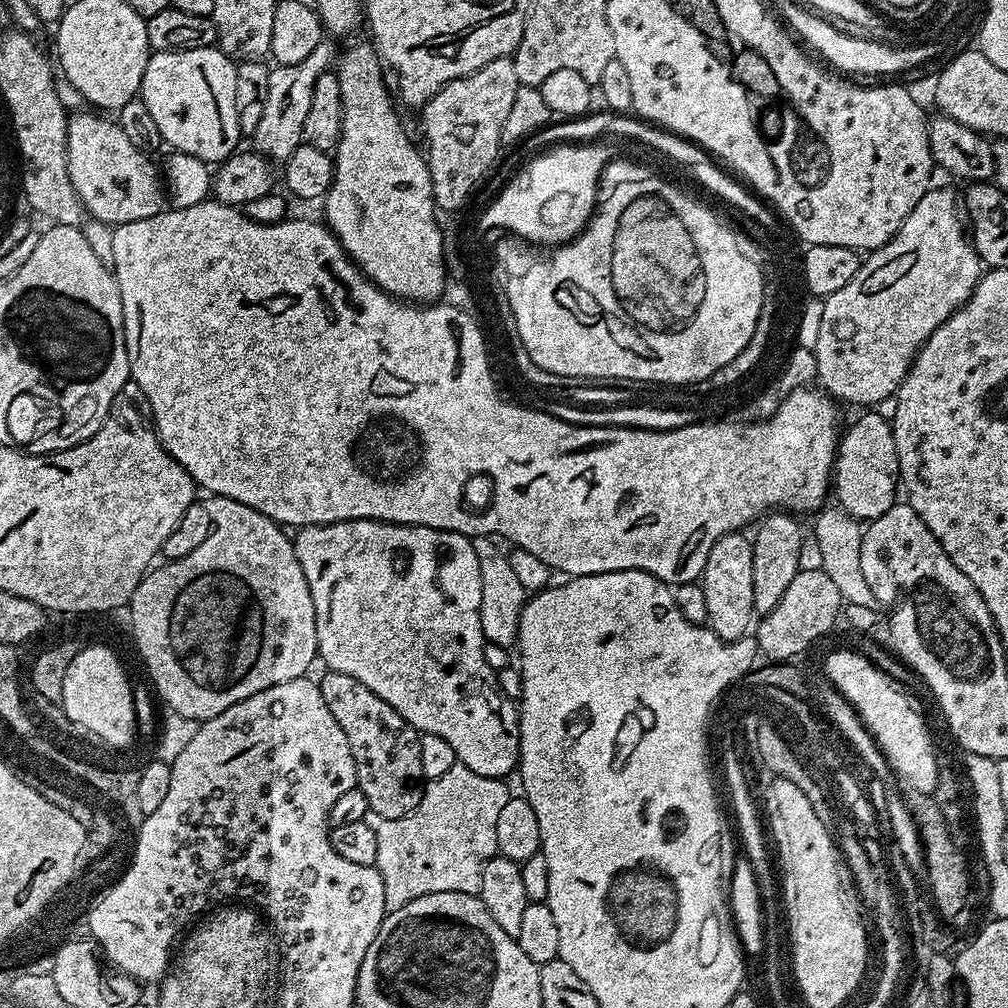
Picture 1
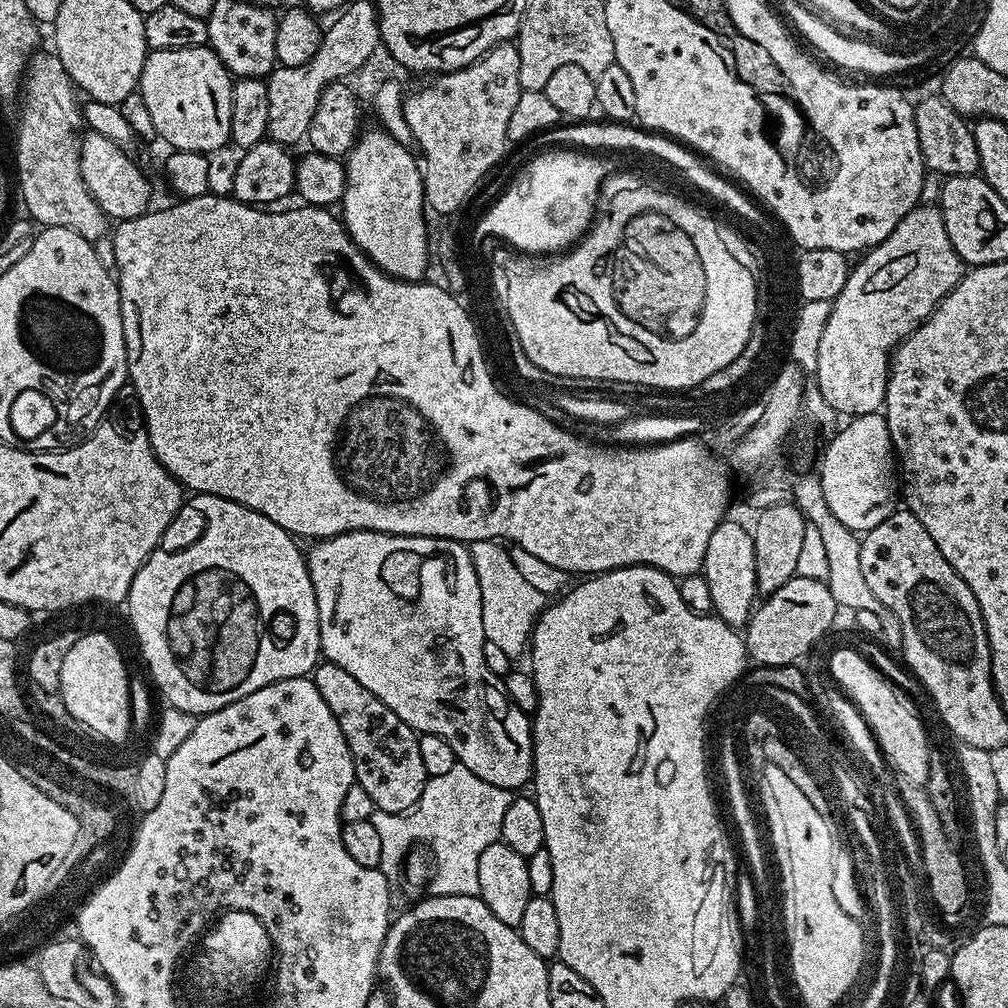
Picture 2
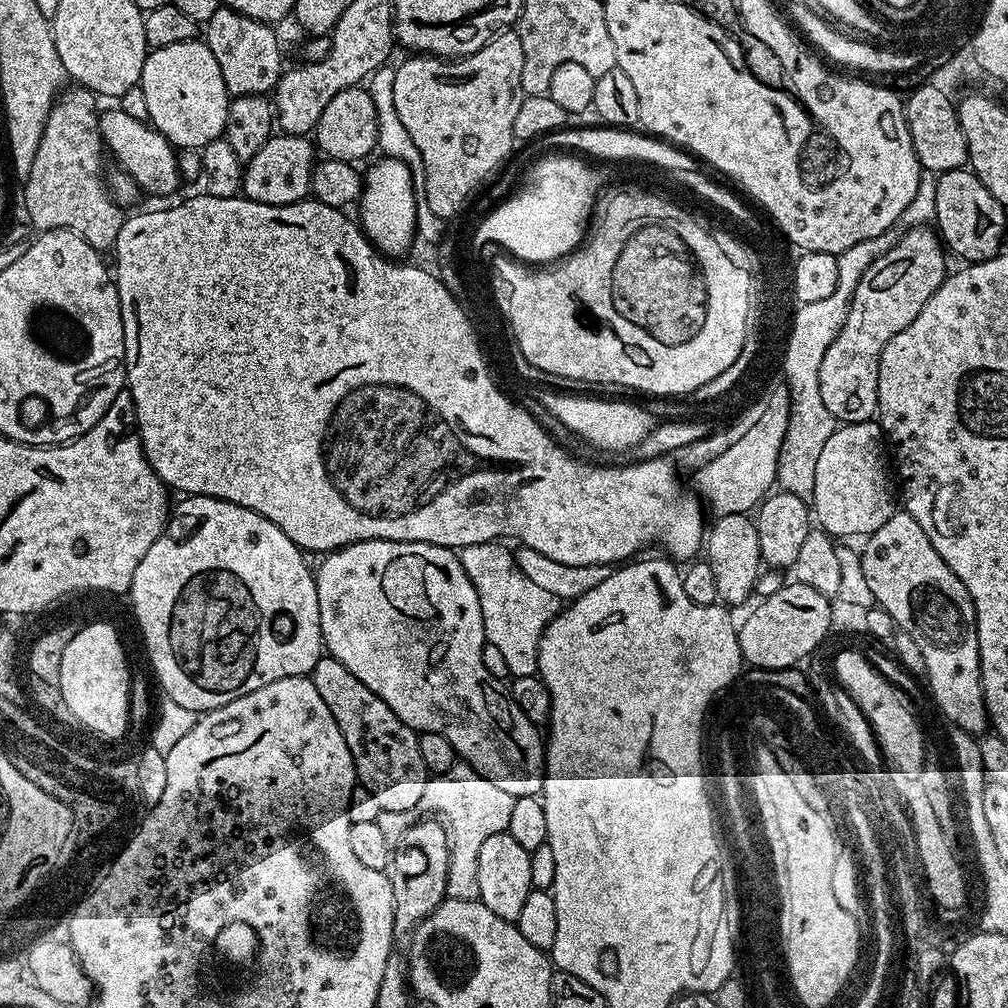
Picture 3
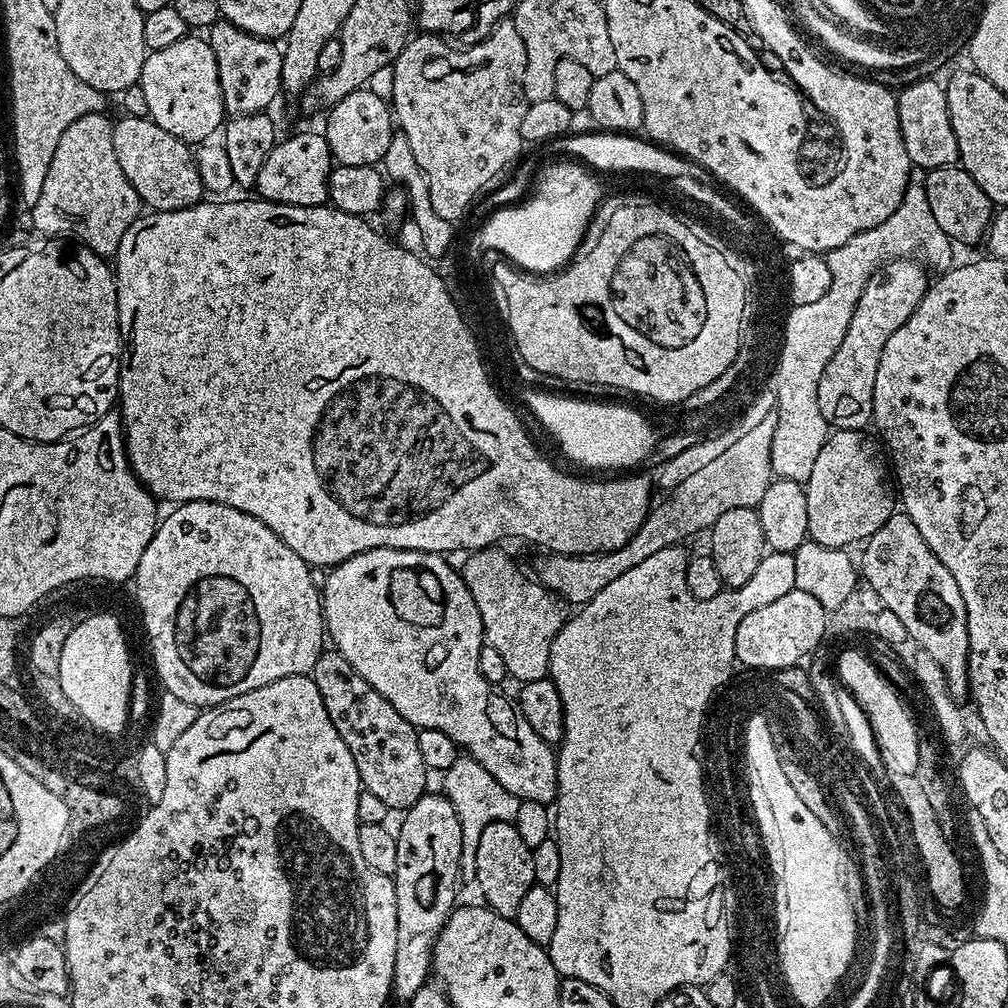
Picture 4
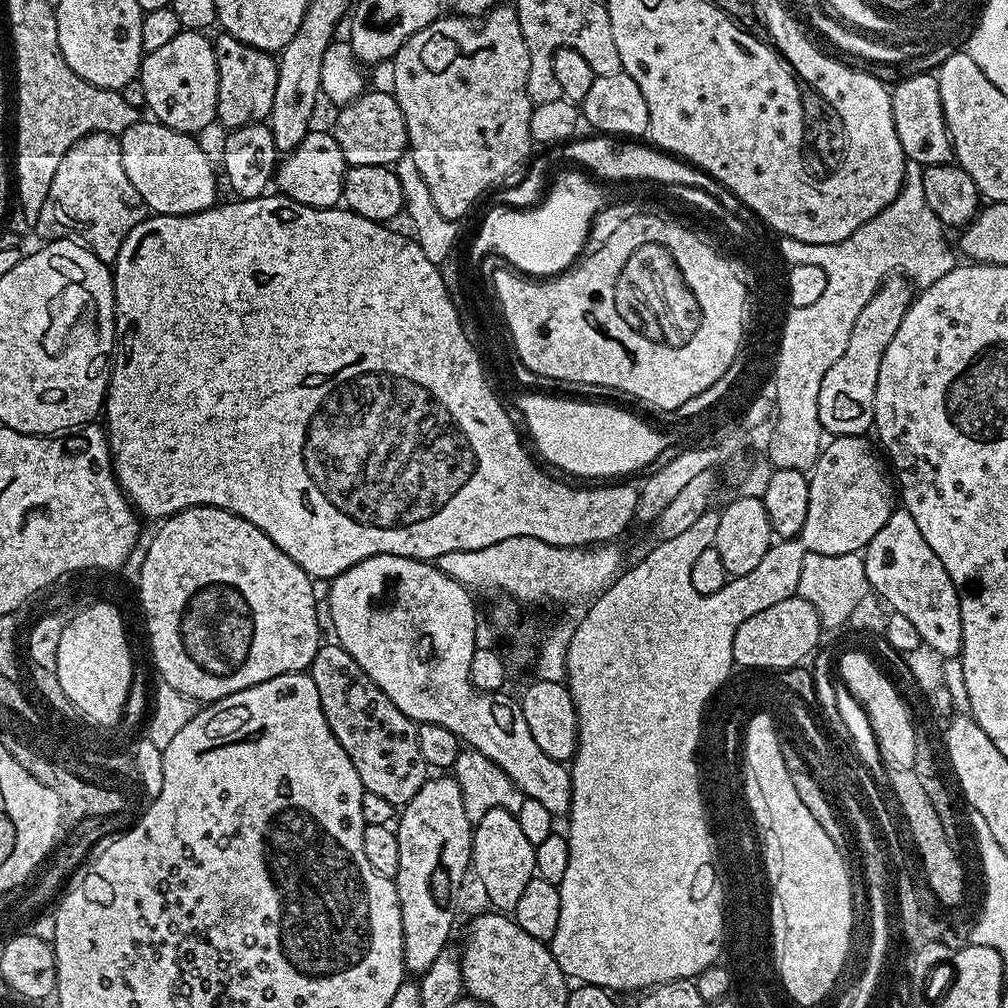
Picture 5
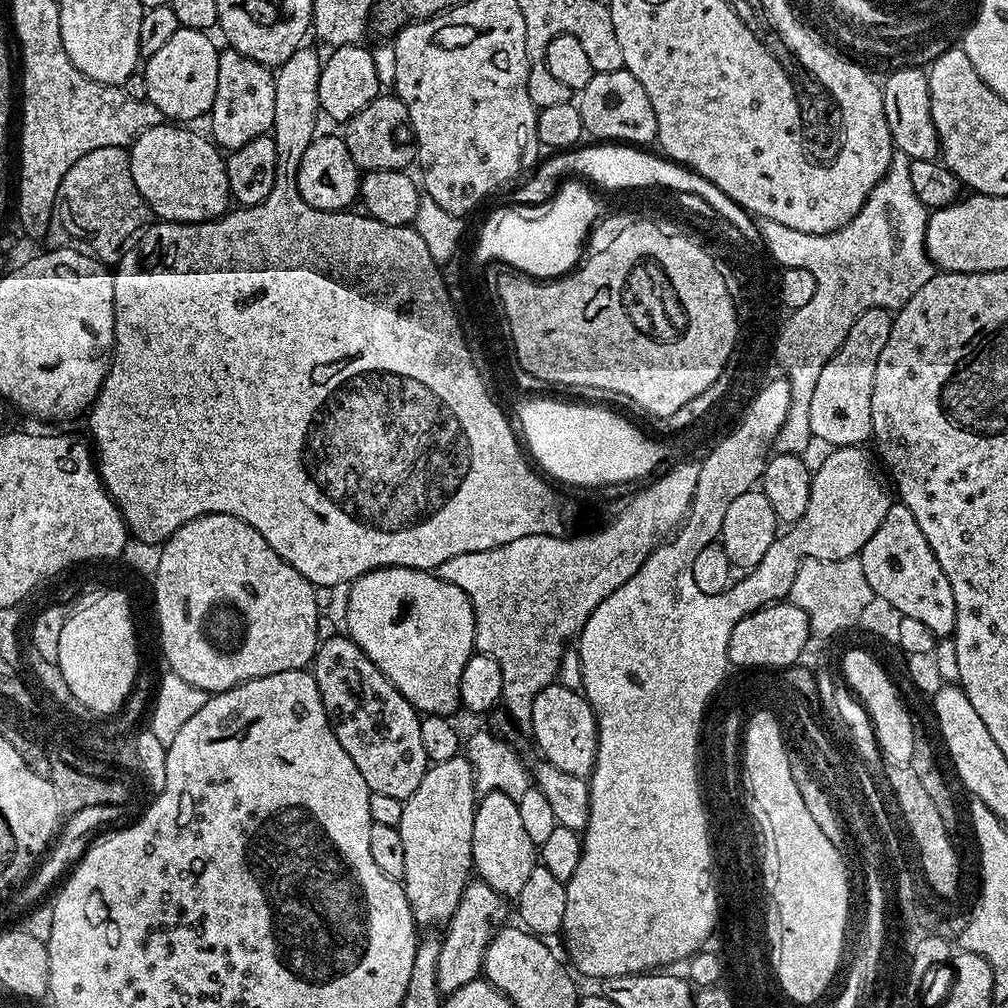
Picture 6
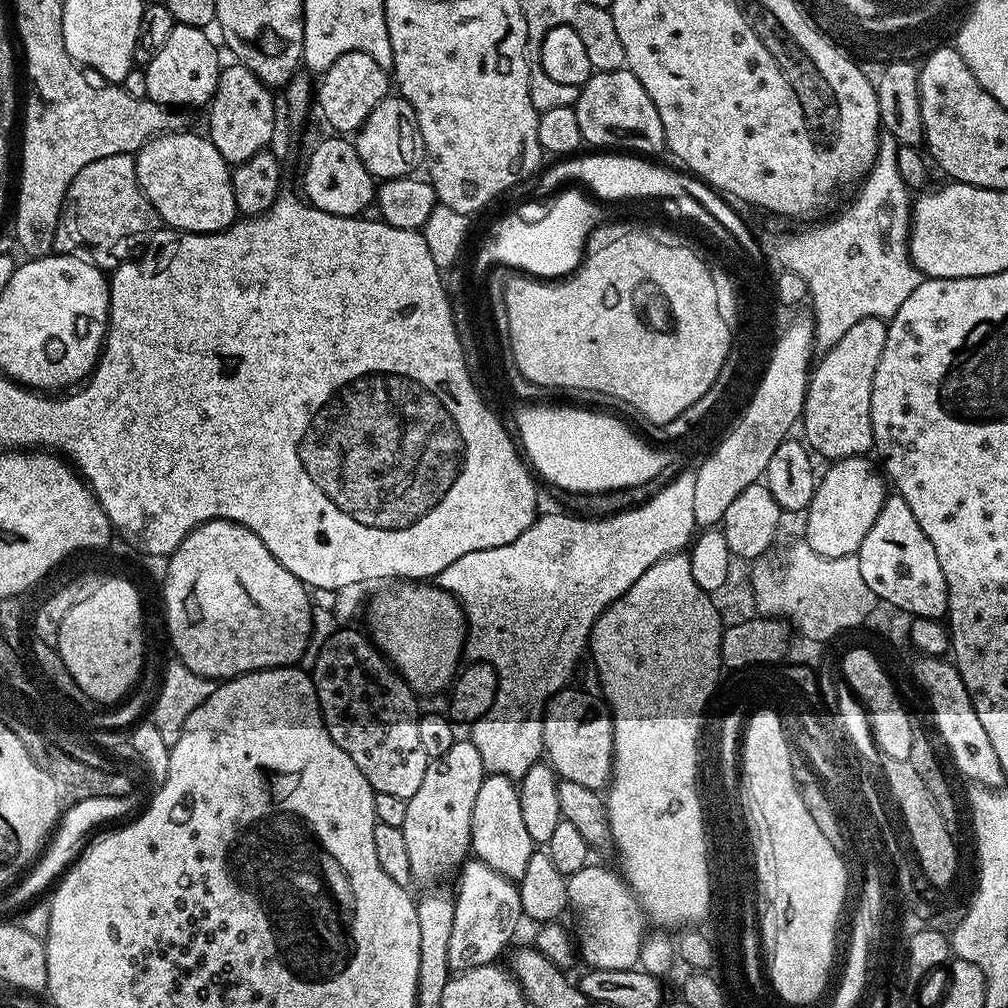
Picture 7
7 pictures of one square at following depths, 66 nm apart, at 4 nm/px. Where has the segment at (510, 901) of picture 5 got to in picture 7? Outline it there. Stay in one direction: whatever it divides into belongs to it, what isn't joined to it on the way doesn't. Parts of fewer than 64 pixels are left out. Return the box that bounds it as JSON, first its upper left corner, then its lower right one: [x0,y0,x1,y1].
[471,775,534,878]

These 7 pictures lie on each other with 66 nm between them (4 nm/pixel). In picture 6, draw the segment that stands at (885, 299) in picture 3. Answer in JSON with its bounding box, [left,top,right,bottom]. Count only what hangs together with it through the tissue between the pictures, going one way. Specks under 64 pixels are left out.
[810,308,892,448]

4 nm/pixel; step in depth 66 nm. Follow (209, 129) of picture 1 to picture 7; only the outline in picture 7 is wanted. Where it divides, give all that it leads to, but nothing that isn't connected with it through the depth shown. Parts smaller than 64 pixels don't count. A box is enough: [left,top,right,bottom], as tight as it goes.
[144,25,222,110]

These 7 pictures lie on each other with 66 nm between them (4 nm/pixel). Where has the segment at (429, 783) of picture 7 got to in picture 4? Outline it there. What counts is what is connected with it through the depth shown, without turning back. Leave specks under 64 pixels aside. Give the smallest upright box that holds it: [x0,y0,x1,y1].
[392,794,462,1002]

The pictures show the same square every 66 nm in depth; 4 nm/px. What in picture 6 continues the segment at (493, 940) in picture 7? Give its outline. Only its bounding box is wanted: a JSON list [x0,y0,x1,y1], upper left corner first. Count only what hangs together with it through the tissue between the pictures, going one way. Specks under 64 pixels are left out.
[436,878,508,994]

